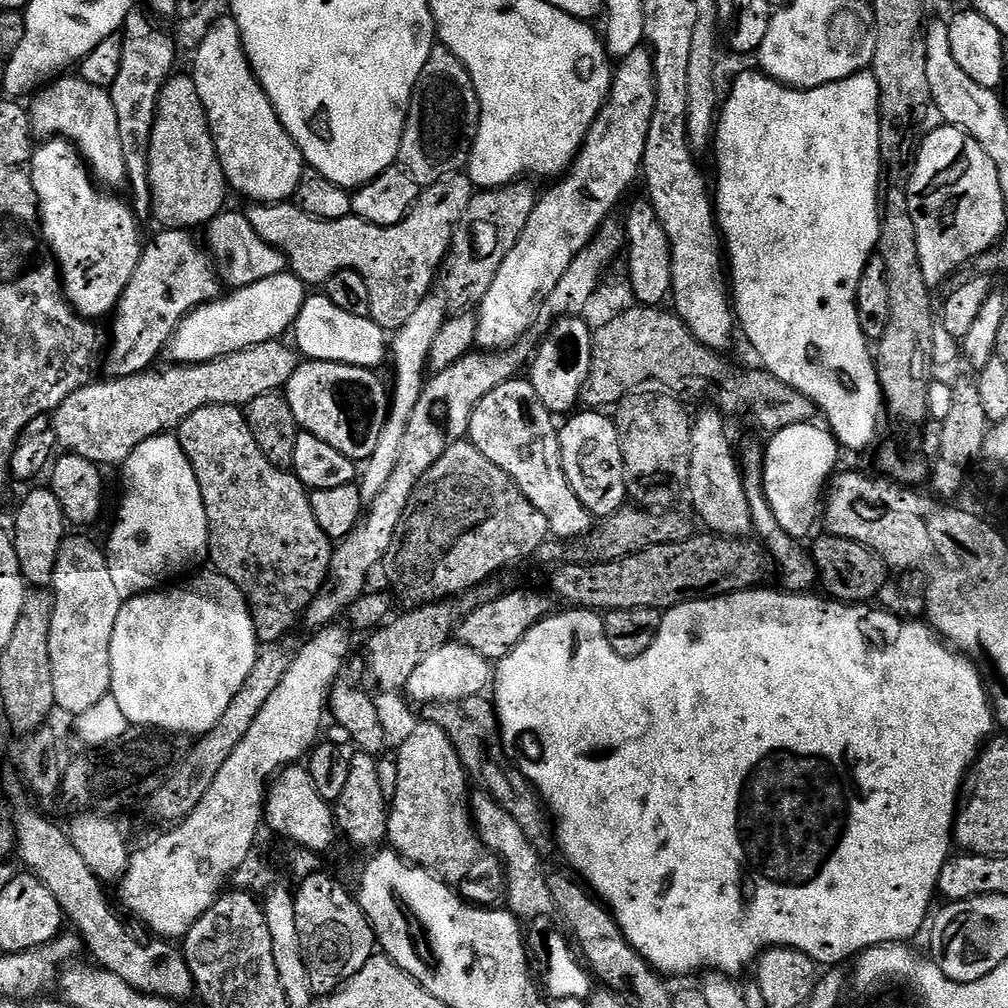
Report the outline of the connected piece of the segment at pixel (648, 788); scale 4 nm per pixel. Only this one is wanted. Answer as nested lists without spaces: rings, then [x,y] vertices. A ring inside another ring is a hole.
[[[761,586],[750,592],[732,592],[728,596],[716,596],[713,600],[691,600],[680,604],[677,608],[667,609],[663,613],[664,621],[658,630],[658,638],[650,646],[650,650],[646,650],[640,656],[623,656],[615,652],[606,638],[603,619],[595,611],[557,611],[555,614],[547,616],[545,620],[539,620],[522,638],[522,642],[518,642],[518,646],[514,646],[514,650],[510,650],[510,654],[501,658],[494,668],[494,689],[496,688],[494,703],[500,721],[501,733],[506,734],[507,739],[509,736],[510,739],[516,740],[519,738],[520,732],[533,732],[540,739],[544,760],[526,768],[526,775],[531,780],[532,787],[540,793],[540,799],[546,805],[547,811],[554,817],[555,843],[556,840],[560,843],[560,848],[564,851],[569,866],[573,868],[571,871],[606,905],[616,920],[616,924],[622,930],[626,942],[630,942],[630,946],[634,946],[634,950],[638,950],[638,954],[644,960],[648,961],[657,972],[668,978],[688,976],[691,972],[698,971],[699,968],[736,978],[739,977],[738,974],[743,968],[749,967],[748,969],[751,969],[769,948],[797,948],[802,954],[815,960],[817,965],[840,966],[845,963],[843,960],[850,959],[849,961],[851,961],[853,958],[859,957],[860,953],[867,948],[879,948],[886,944],[908,942],[911,941],[911,936],[918,935],[923,928],[925,931],[930,920],[930,913],[933,911],[932,899],[937,899],[938,896],[942,866],[949,860],[950,853],[954,848],[956,810],[962,796],[965,779],[970,769],[975,765],[976,757],[980,755],[986,741],[993,735],[994,713],[986,684],[984,688],[983,678],[985,679],[985,677],[982,675],[981,669],[967,655],[961,654],[955,647],[949,646],[944,637],[931,624],[920,618],[909,619],[896,615],[893,612],[885,611],[880,606],[841,604],[840,601],[825,598],[823,595],[820,597],[816,596],[817,594],[801,594],[787,590],[771,592],[770,589],[771,587]]]

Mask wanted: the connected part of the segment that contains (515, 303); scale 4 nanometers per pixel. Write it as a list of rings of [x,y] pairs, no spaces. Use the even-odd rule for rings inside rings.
[[[641,46],[615,65],[612,89],[604,109],[588,131],[580,154],[564,173],[557,188],[541,195],[506,262],[498,266],[490,290],[480,299],[476,323],[476,343],[484,350],[507,350],[521,343],[537,323],[540,308],[550,298],[570,262],[588,245],[601,224],[613,215],[616,203],[627,194],[641,175],[646,154],[646,138],[656,105],[656,78],[652,53]]]

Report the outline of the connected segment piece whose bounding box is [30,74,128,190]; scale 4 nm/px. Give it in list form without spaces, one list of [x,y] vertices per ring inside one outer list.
[[[68,75],[53,80],[31,97],[33,133],[40,138],[71,140],[93,177],[101,185],[116,190],[120,183],[127,181],[128,171],[126,158],[122,158],[122,137],[118,135],[118,114],[114,111],[112,93],[107,88],[90,86],[90,82],[80,79],[79,75]]]

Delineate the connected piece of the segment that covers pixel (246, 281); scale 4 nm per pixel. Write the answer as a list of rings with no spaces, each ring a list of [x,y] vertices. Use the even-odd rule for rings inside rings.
[[[243,211],[221,212],[206,225],[207,232],[206,247],[211,252],[212,259],[216,261],[221,281],[229,289],[245,288],[254,282],[262,282],[262,278],[274,278],[288,268],[288,257],[281,249],[270,246],[270,242],[258,238],[254,226],[250,226],[248,217]]]

